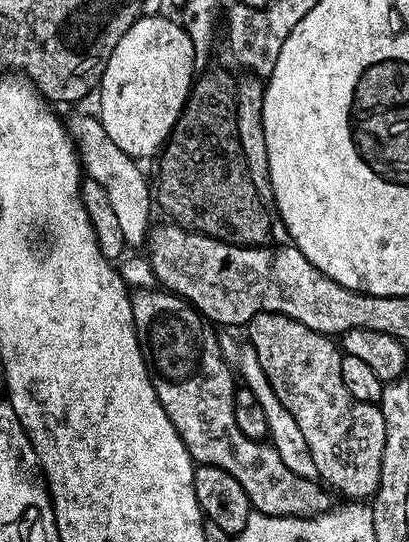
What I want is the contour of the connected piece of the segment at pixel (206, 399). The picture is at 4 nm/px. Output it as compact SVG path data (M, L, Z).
M167 289L159 290L161 291L136 290L132 294L135 332L143 347L143 356L151 374L153 389L165 413L169 413L169 421L173 421L185 441L191 458L196 464L212 463L225 469L225 473L233 473L233 477L241 481L241 489L245 489L252 508L261 514L314 516L329 512L333 507L333 495L326 486L320 485L314 479L302 479L297 473L290 472L270 442L250 439L245 437L245 433L241 433L241 429L237 429L237 417L233 417L237 379L233 371L231 376L231 371L227 368L230 366L221 354L220 340L215 340L214 333L210 331L212 328L205 322L204 316L187 300Z

